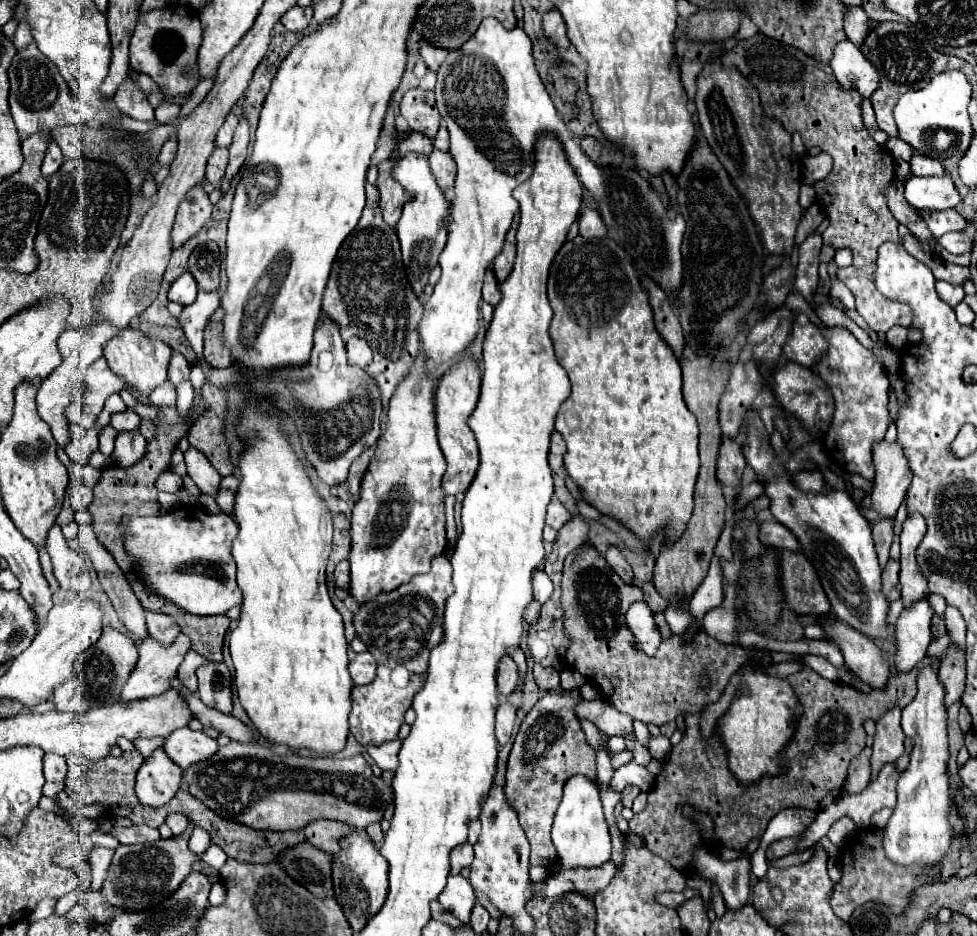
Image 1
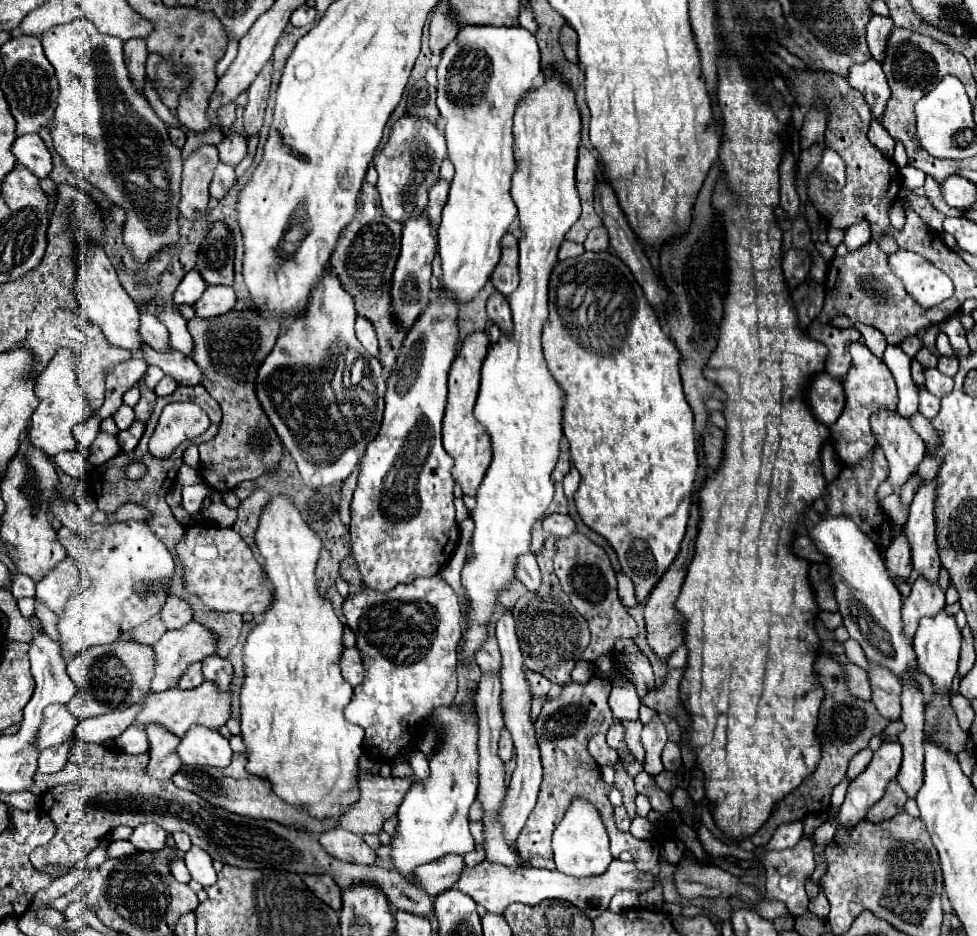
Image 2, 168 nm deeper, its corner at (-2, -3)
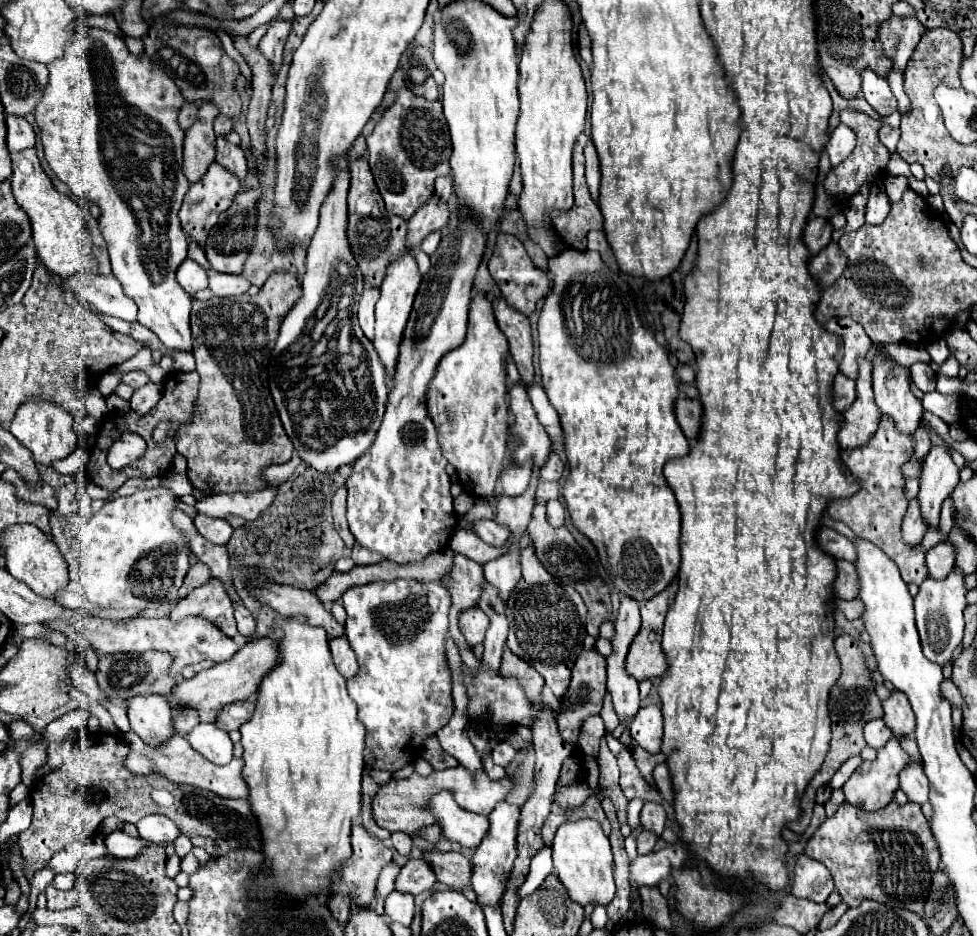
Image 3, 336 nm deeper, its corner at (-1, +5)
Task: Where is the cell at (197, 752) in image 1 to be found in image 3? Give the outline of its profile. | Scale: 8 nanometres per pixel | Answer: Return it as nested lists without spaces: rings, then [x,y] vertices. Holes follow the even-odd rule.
[[[199,723],[185,737],[195,751],[213,763],[225,765],[233,759],[233,743],[229,735],[215,723]]]

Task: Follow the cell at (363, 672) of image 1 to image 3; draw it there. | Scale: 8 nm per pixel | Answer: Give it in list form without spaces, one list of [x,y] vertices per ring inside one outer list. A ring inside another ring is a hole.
[[[335,637],[329,641],[331,647],[331,655],[333,655],[333,663],[339,669],[339,673],[347,679],[351,679],[357,671],[359,671],[359,663],[357,657],[347,641],[347,637]]]

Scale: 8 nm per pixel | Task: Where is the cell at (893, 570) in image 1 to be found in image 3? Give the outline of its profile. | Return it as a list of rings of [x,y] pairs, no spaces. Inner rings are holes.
[[[913,499],[907,507],[903,525],[901,525],[901,533],[903,533],[903,541],[909,547],[917,547],[925,535],[927,527],[923,527],[923,519],[919,519],[919,507],[917,507],[917,499]]]

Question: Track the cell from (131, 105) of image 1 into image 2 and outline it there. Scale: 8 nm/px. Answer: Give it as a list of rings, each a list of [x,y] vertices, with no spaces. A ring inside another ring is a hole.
[[[130,39],[124,41],[124,61],[130,71],[130,79],[138,89],[144,87],[144,65],[146,65],[148,49],[144,47],[144,39]]]

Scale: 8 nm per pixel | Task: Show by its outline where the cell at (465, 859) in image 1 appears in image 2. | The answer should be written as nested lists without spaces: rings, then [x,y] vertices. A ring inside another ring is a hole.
[[[460,855],[440,857],[432,863],[416,867],[416,885],[424,887],[428,895],[436,897],[454,885],[462,867],[464,867],[464,859]]]

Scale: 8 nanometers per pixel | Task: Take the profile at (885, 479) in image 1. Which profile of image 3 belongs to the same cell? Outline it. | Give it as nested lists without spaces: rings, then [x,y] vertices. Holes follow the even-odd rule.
[[[891,359],[873,361],[875,403],[881,415],[887,415],[899,433],[915,435],[921,425],[923,405],[909,389],[909,369],[899,367]]]

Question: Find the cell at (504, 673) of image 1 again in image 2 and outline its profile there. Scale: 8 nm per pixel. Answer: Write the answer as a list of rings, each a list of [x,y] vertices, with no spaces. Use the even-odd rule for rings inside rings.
[[[488,635],[488,643],[476,651],[476,663],[480,665],[482,673],[498,673],[500,671],[500,651],[494,635]]]

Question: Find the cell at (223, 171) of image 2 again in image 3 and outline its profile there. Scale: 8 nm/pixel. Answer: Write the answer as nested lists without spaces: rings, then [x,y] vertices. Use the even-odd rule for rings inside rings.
[[[211,163],[211,167],[207,169],[205,177],[197,185],[189,187],[189,191],[187,191],[185,199],[183,199],[181,211],[179,211],[179,219],[181,219],[183,231],[187,233],[187,237],[197,241],[199,245],[203,245],[207,241],[209,229],[217,223],[219,213],[225,211],[231,205],[231,199],[235,197],[235,193],[239,189],[241,189],[241,181],[239,181],[237,175],[233,175],[231,171],[227,171],[219,163]]]

